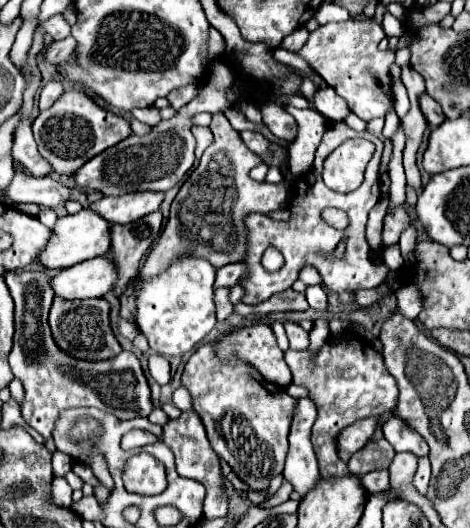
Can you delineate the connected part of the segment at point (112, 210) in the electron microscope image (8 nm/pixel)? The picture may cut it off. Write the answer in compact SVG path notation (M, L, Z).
M153 191L125 193L121 197L103 197L95 203L91 203L89 209L95 211L97 215L101 215L109 223L127 225L127 223L141 219L143 215L147 215L151 211L157 211L163 197L165 197L163 193L153 193Z

